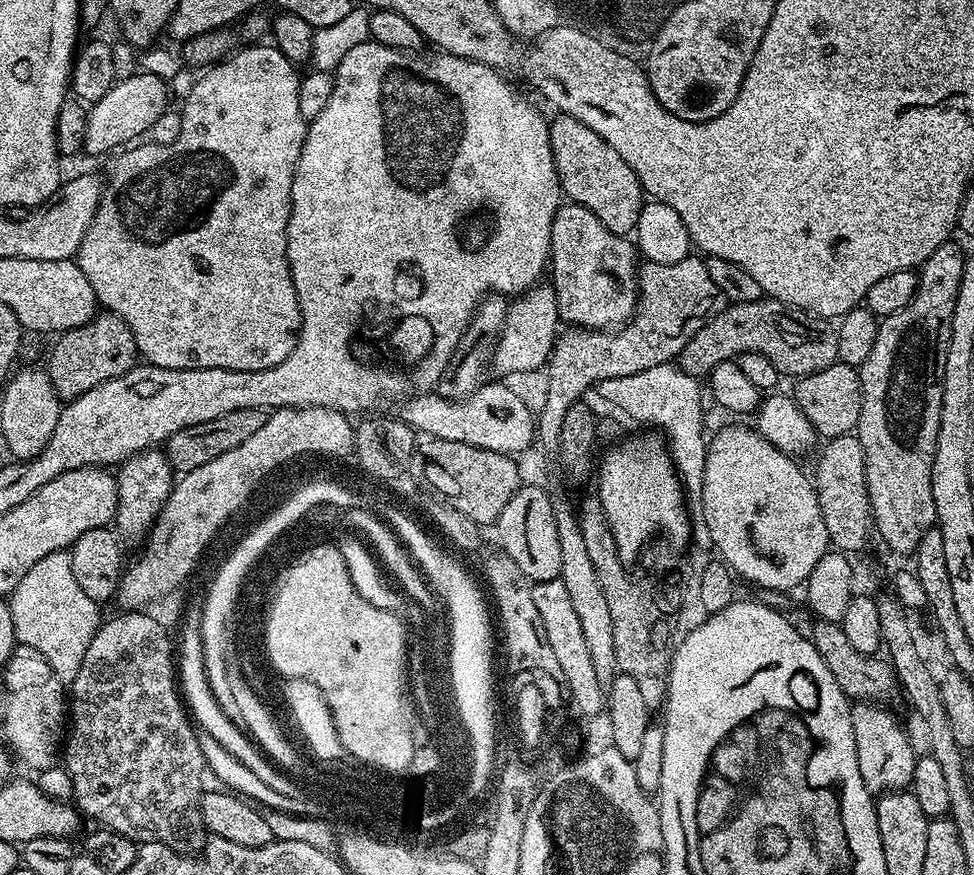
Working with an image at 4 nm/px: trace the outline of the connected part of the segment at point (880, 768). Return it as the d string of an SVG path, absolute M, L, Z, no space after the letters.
M856 702L852 704L852 729L854 730L854 746L856 747L856 757L858 758L858 774L862 774L862 782L873 794L883 794L885 792L898 792L907 789L914 778L914 766L916 765L917 749L912 749L912 740L900 729L900 720L892 712L887 712L887 707L881 706L876 702Z

